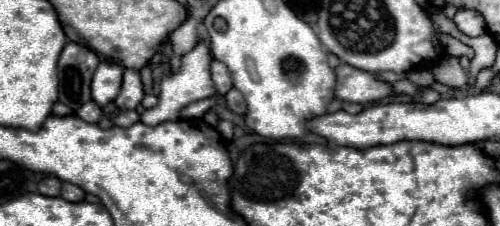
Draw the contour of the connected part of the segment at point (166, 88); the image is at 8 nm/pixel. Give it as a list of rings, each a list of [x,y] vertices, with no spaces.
[[[200,42],[192,52],[188,52],[186,56],[182,56],[182,66],[178,72],[172,72],[170,76],[166,76],[160,84],[160,102],[158,106],[150,108],[150,110],[144,110],[144,114],[140,116],[140,120],[148,126],[156,126],[160,122],[168,122],[168,120],[176,120],[180,110],[192,102],[198,102],[202,98],[208,98],[214,94],[214,86],[212,86],[212,78],[208,74],[208,66],[212,62],[212,56],[210,56],[210,50],[204,42]]]

